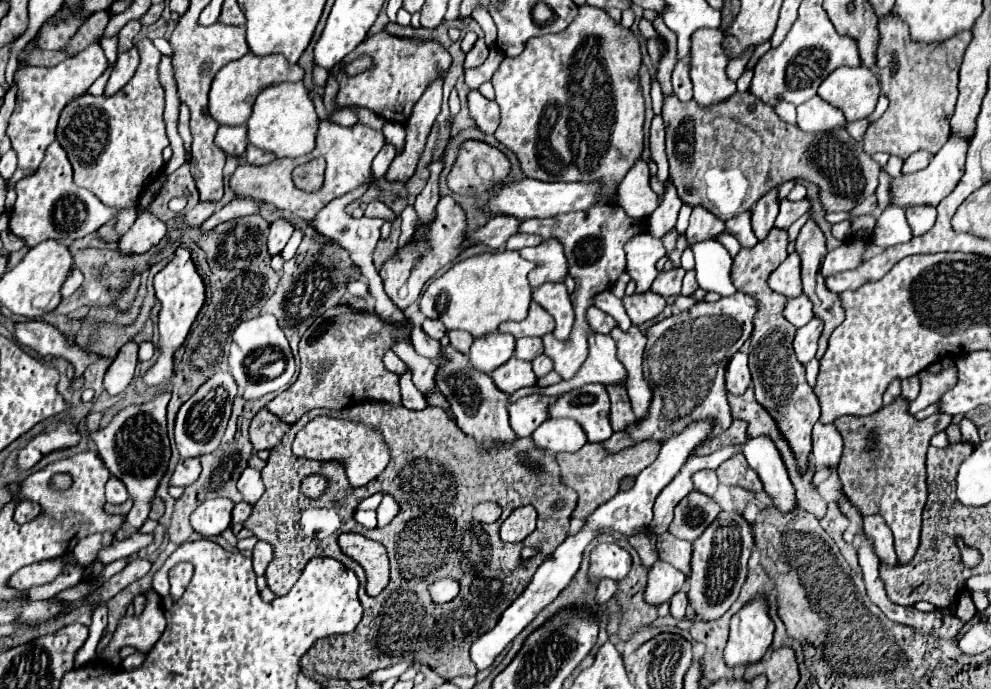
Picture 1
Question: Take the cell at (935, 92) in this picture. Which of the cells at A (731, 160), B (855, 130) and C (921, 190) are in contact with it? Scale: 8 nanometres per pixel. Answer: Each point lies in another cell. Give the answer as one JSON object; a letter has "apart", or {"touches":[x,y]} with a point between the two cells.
{"A":{"touches":[865,151]},"B":{"touches":[865,132]},"C":{"touches":[942,145]}}

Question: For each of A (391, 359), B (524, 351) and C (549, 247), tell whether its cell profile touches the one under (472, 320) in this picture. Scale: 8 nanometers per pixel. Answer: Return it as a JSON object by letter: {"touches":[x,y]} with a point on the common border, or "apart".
{"A":"apart","B":"apart","C":{"touches":[530,271]}}

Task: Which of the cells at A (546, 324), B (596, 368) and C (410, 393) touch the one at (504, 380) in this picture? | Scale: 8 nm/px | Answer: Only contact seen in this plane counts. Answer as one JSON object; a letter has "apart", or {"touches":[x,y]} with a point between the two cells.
{"A":"apart","B":{"touches":[522,387]},"C":"apart"}

